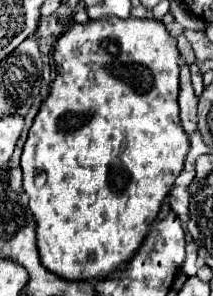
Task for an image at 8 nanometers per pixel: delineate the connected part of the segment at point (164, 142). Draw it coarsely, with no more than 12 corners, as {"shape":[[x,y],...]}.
{"shape":[[161,21],[73,23],[23,147],[41,263],[101,279],[183,169]]}

